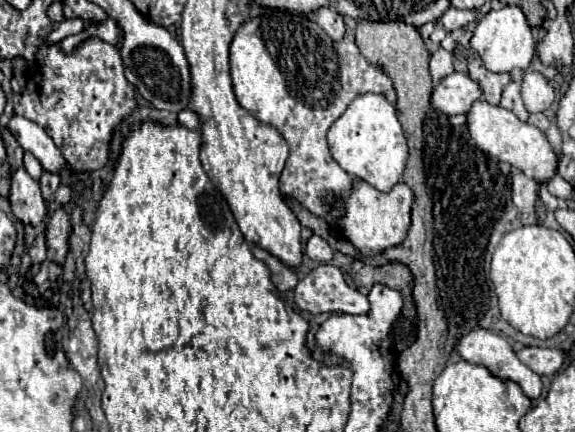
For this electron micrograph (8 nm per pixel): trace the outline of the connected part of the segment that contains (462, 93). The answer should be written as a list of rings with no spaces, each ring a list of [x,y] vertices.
[[[451,74],[443,78],[435,88],[431,96],[433,108],[445,112],[447,116],[467,114],[469,106],[481,98],[481,86],[469,78],[469,74]]]

